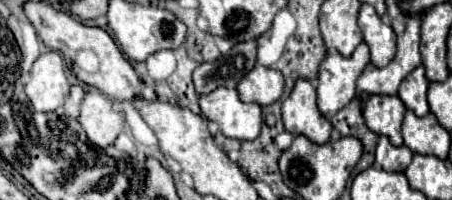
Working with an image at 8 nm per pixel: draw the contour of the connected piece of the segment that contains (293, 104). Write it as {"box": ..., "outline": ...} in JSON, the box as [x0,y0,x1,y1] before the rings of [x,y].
{"box":[281,79,333,143],"outline":[[[297,79],[291,95],[281,107],[285,129],[293,135],[307,135],[315,143],[327,143],[333,131],[329,119],[317,107],[317,91],[309,79]]]}

